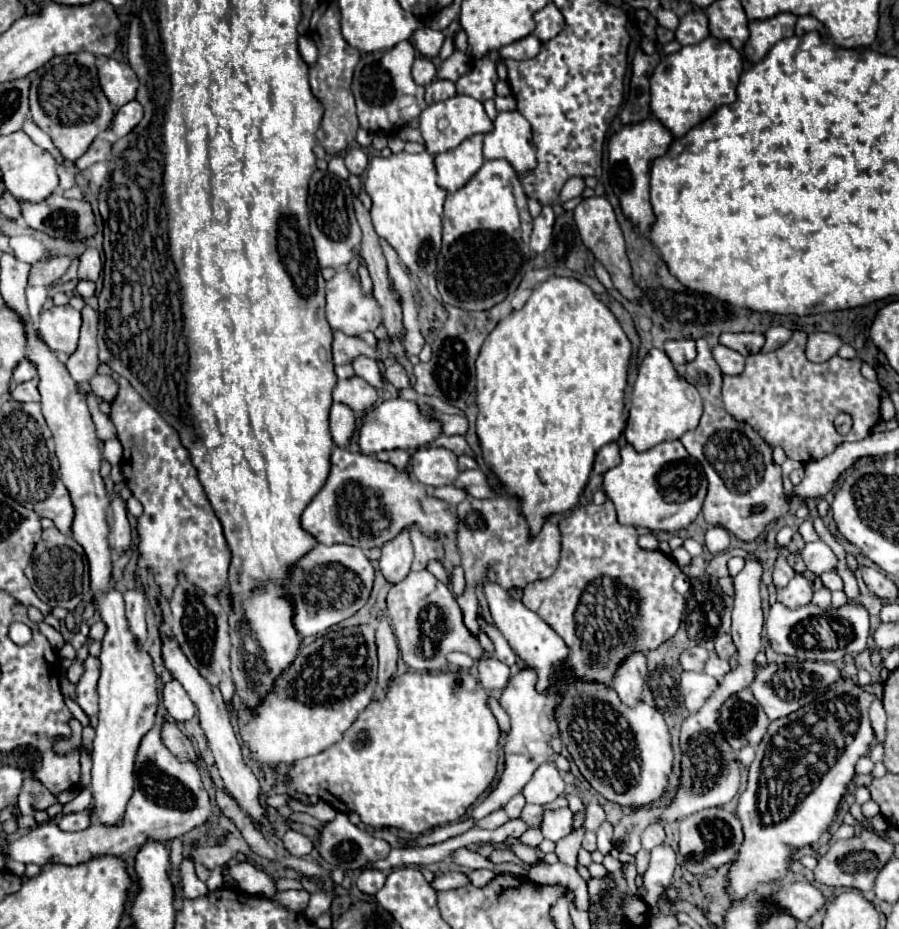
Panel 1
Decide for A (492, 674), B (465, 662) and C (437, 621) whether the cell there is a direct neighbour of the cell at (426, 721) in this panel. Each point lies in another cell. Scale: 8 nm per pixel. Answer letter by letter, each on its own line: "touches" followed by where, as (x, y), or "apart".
A: touches (481, 685)
B: touches (463, 669)
C: touches (426, 672)

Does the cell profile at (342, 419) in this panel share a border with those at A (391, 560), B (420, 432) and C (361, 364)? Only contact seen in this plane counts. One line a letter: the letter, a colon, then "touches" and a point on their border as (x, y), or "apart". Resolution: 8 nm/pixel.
A: apart
B: touches (355, 430)
C: apart

